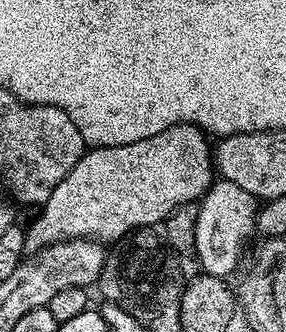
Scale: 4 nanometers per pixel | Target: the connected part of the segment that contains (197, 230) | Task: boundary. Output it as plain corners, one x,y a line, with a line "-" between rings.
220,178
198,201
198,222
194,226
194,256
200,259
205,273
210,276
231,277
240,258
244,239
257,227
258,201
234,182

